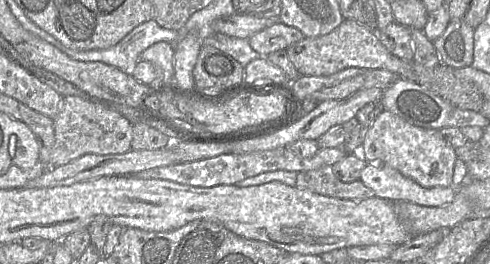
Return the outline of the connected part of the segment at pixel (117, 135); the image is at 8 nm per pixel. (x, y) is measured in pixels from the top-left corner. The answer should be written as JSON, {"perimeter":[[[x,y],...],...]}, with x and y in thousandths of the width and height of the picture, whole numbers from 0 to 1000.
{"perimeter":[[[159,364],[129,367],[124,413],[106,451],[112,542],[102,576],[104,633],[120,633],[176,583],[249,583],[267,564],[269,473],[214,390]]]}

